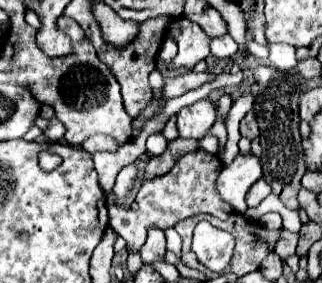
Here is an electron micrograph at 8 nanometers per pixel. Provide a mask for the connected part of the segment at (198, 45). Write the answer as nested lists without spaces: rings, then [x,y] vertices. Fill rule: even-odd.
[[[186,17],[174,21],[170,25],[170,33],[178,45],[178,55],[174,57],[170,69],[178,69],[178,67],[192,69],[198,61],[210,55],[210,37]]]

